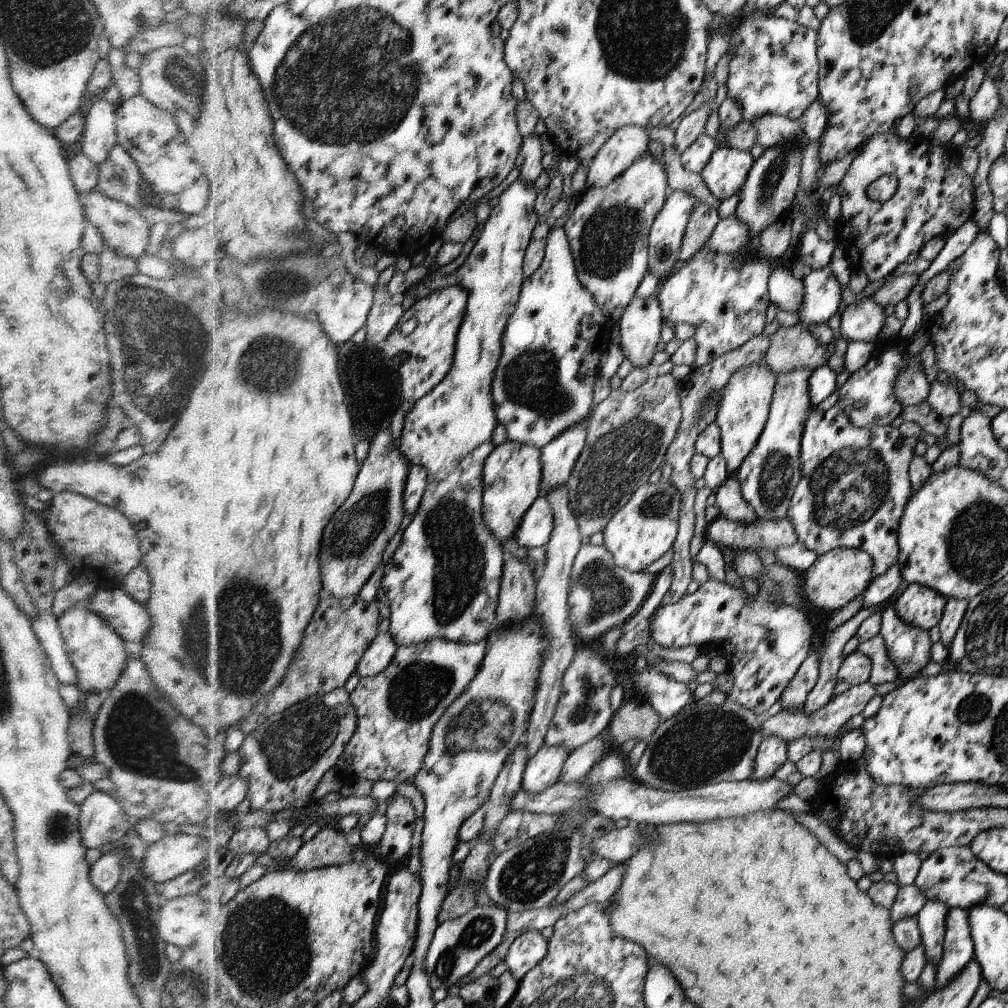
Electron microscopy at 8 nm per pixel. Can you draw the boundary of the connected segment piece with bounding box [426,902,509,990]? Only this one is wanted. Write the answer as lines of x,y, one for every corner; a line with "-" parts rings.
488,902
478,905
457,919
442,923
426,958
426,972
434,990
453,990
456,984
472,972
478,962
490,954
504,938
509,911

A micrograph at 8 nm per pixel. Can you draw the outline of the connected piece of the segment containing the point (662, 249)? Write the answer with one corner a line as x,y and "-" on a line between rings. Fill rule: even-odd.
682,191
670,193
664,203
663,210
652,223
651,232
648,235
648,272
657,276
660,281
666,280
674,272
680,261
680,251
683,244
683,236
686,234
687,222
691,216
691,210
698,200

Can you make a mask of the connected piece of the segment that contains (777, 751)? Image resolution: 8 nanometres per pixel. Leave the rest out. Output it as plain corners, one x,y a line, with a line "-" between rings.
764,736
758,756
754,760
754,772
751,778
770,778
787,760
788,743
778,736

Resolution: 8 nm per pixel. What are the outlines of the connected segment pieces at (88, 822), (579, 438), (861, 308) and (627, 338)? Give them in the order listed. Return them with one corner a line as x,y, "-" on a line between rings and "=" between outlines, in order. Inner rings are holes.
95,790
81,804
78,828
87,849
122,840
129,826
124,809
107,793
=
581,421
542,448
542,494
567,486
571,470
584,448
586,433
587,421
=
858,296
854,304
846,306
844,312
840,316
841,334
847,340
863,341
863,342
878,342
878,334
884,326
884,310
880,304
876,304
872,298
=
633,297
617,324
620,328
619,346
633,369
648,370
651,367
664,320
658,298

